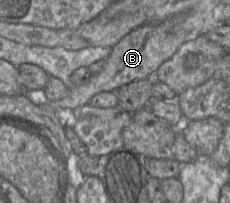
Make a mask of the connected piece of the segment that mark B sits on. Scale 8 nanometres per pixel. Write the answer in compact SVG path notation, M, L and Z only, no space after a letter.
M177 17L162 23L144 23L126 34L111 48L99 73L91 76L86 83L68 90L64 98L45 103L53 110L74 109L86 105L98 93L114 92L133 81L153 77L158 67L171 58L185 41L188 41L186 32L182 29L182 21Z

